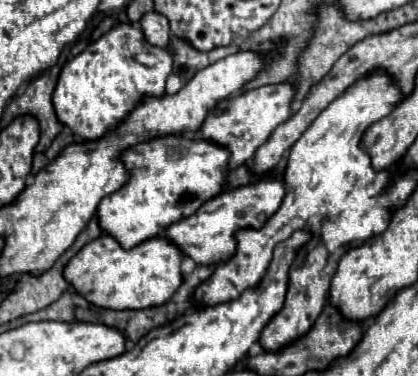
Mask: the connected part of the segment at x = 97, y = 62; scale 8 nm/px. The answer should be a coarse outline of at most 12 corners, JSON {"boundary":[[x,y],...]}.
{"boundary":[[111,28],[61,70],[57,118],[79,138],[161,98],[169,50]]}

